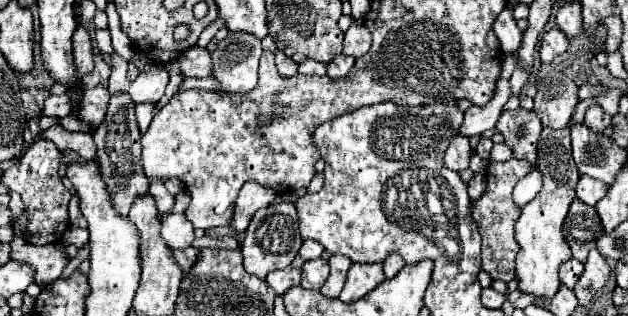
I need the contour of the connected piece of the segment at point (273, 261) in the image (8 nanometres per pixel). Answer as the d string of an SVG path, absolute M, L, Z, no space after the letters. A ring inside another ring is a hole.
M273 202L271 206L255 212L241 246L243 252L243 266L249 274L257 278L265 278L271 270L285 268L293 262L293 258L299 254L299 248L303 244L303 238L299 234L299 222L295 206L289 202Z

